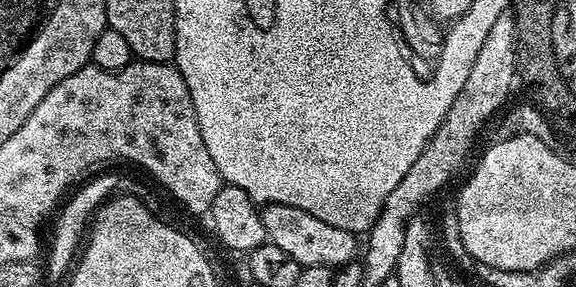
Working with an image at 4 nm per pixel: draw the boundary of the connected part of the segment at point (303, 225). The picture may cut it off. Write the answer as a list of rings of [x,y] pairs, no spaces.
[[[266,203],[260,208],[260,213],[266,240],[279,245],[279,249],[283,249],[287,257],[291,257],[302,267],[336,269],[358,258],[359,239],[352,231],[335,229],[335,225],[327,225],[327,221],[319,221],[319,217],[311,217],[311,213],[303,209],[295,209],[282,203]]]

